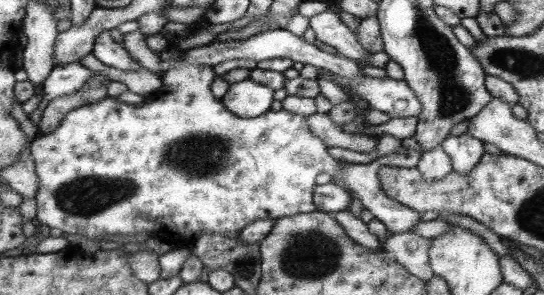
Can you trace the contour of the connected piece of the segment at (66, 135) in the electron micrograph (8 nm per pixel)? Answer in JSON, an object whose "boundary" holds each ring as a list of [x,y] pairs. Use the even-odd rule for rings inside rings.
{"boundary":[[[167,45],[162,51],[158,52],[159,59],[168,62],[171,66],[161,75],[160,89],[157,89],[152,96],[146,96],[145,102],[142,102],[141,105],[117,102],[114,98],[106,97],[96,103],[73,109],[64,116],[60,125],[52,133],[40,134],[31,141],[29,144],[30,153],[34,160],[35,174],[38,180],[38,189],[34,196],[36,201],[34,222],[37,225],[45,225],[66,234],[84,236],[94,241],[98,241],[99,236],[116,233],[127,236],[147,233],[148,237],[166,240],[175,246],[189,246],[206,233],[210,235],[210,233],[240,232],[254,220],[277,219],[300,213],[315,212],[316,206],[312,200],[313,189],[316,185],[314,177],[321,171],[327,172],[336,185],[352,192],[363,203],[364,209],[368,210],[376,220],[384,225],[387,232],[392,234],[410,232],[421,221],[420,214],[416,211],[400,204],[394,198],[388,197],[380,189],[379,178],[376,177],[380,166],[414,168],[421,154],[418,150],[402,146],[397,151],[378,157],[367,164],[345,163],[345,165],[339,165],[339,161],[334,160],[326,152],[326,144],[321,138],[311,133],[304,115],[288,113],[280,109],[253,118],[236,117],[236,114],[224,107],[223,102],[211,93],[210,83],[215,79],[214,69],[211,69],[210,65],[192,65],[191,62],[183,61],[181,59],[183,51],[176,50],[176,45]]]}

